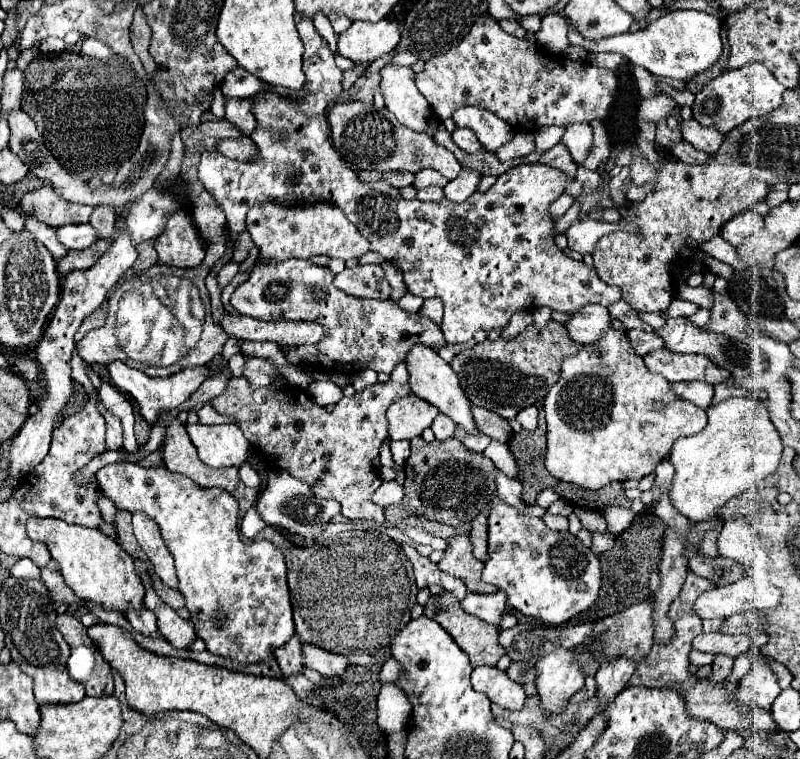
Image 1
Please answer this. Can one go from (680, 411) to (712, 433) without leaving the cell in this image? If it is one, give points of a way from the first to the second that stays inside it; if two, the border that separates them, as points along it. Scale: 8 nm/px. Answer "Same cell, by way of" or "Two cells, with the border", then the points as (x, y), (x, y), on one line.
Two cells, with the border (668, 459), (673, 444), (680, 437), (695, 435), (697, 432), (700, 432), (701, 430), (703, 430), (703, 428), (705, 428), (708, 422), (706, 409)

